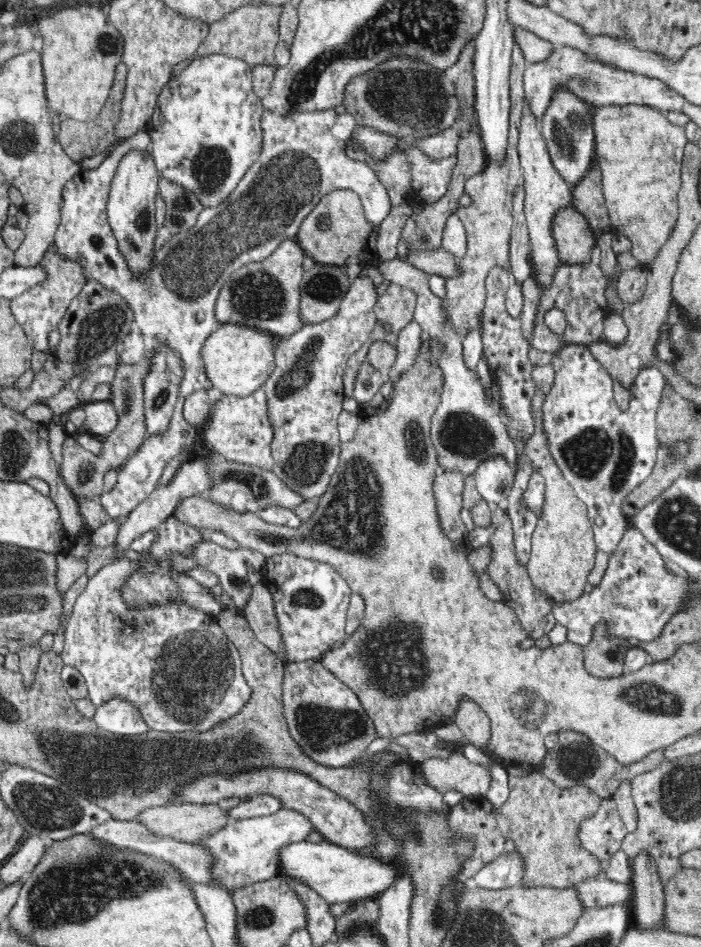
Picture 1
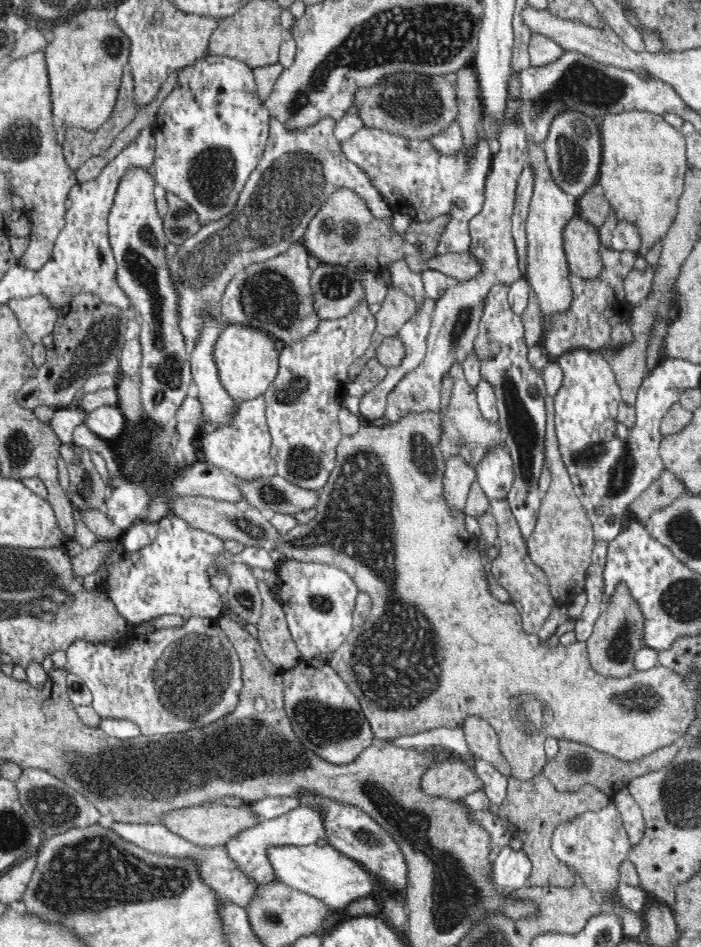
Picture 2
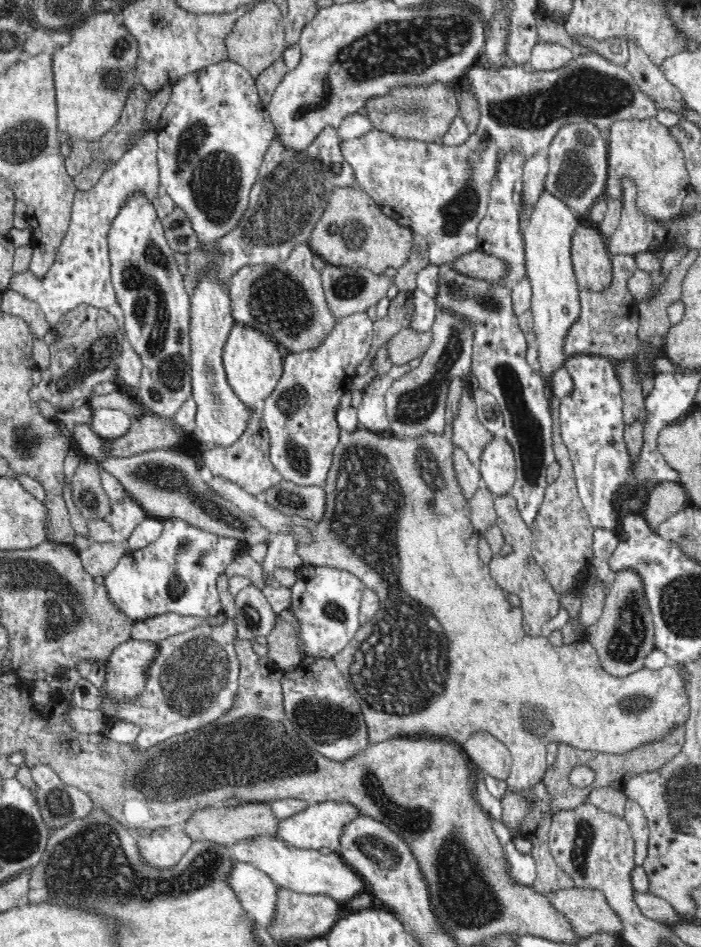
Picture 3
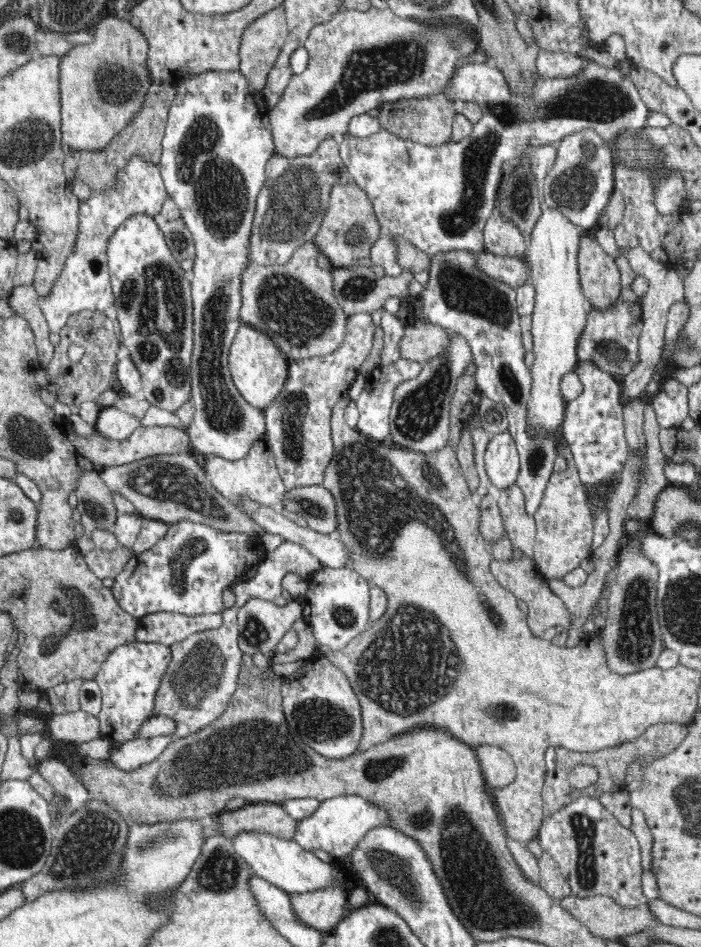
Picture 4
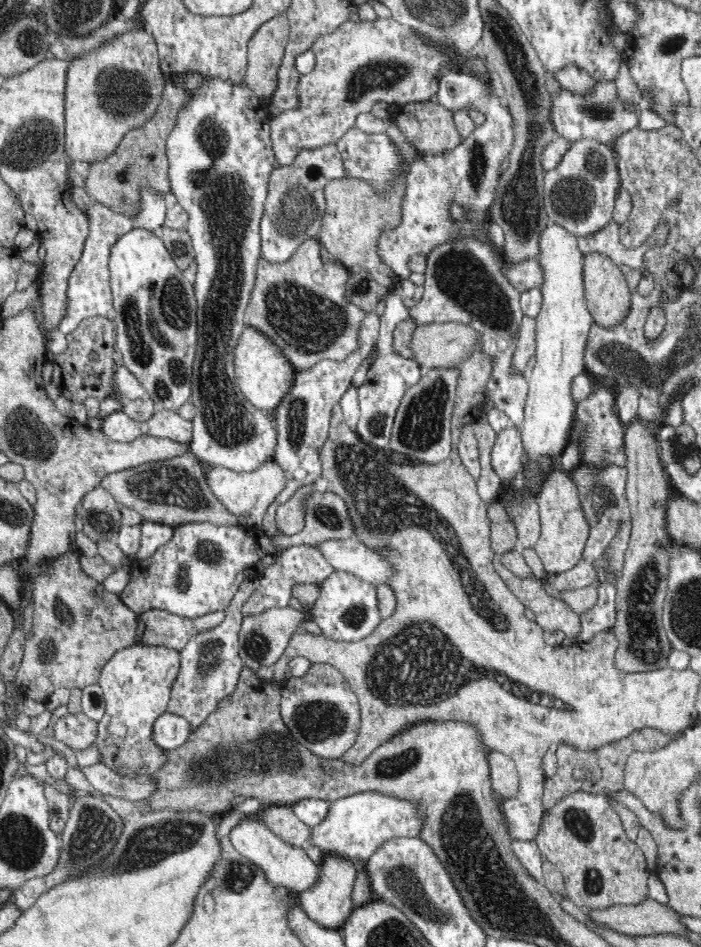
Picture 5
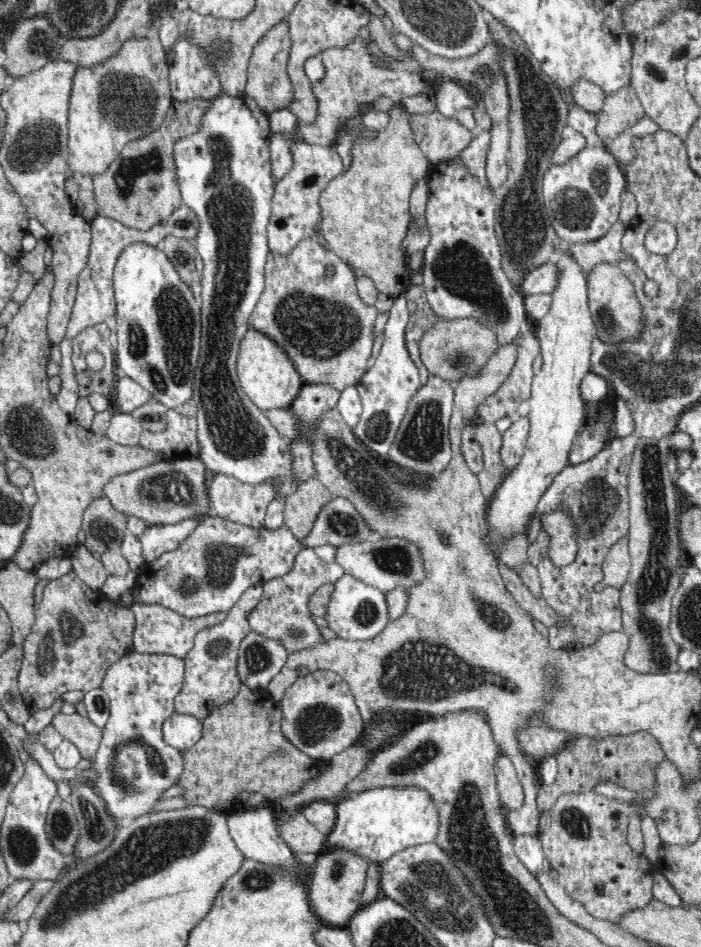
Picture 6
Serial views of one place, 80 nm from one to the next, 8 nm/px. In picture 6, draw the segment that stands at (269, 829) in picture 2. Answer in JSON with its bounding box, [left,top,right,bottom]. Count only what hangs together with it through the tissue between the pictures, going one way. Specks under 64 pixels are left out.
[326,786,440,864]

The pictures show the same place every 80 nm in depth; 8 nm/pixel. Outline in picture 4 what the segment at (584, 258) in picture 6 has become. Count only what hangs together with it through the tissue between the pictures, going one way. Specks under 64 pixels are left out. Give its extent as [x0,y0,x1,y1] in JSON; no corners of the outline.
[591,225,684,405]

